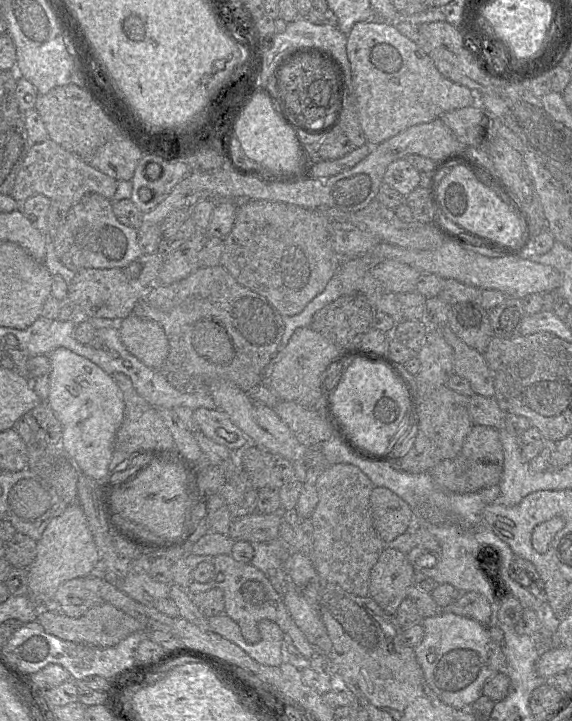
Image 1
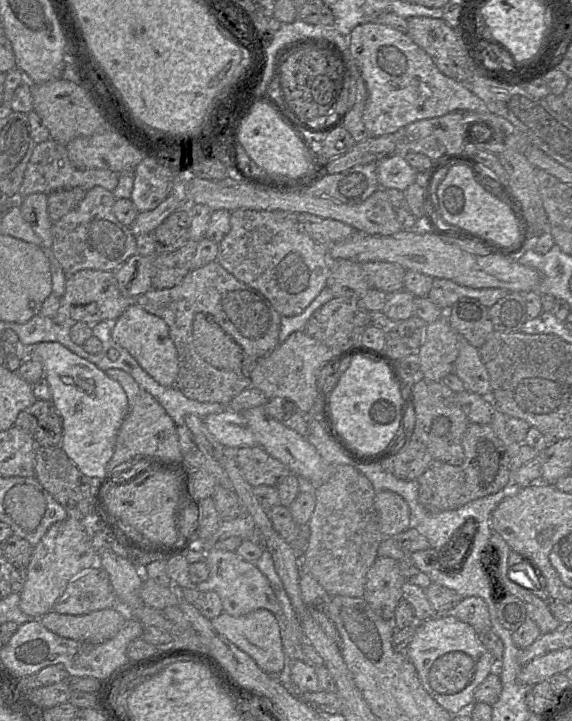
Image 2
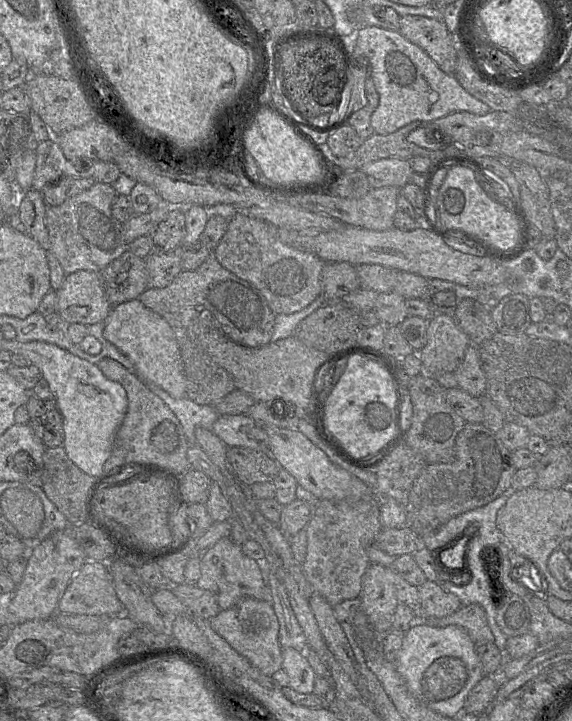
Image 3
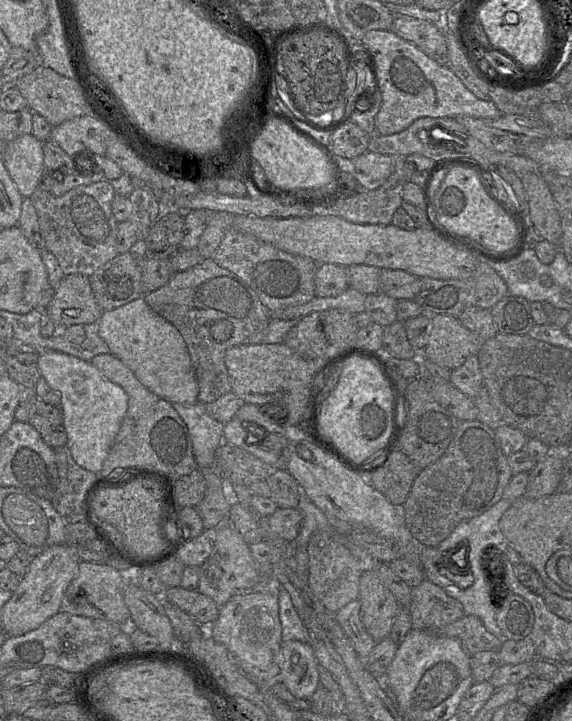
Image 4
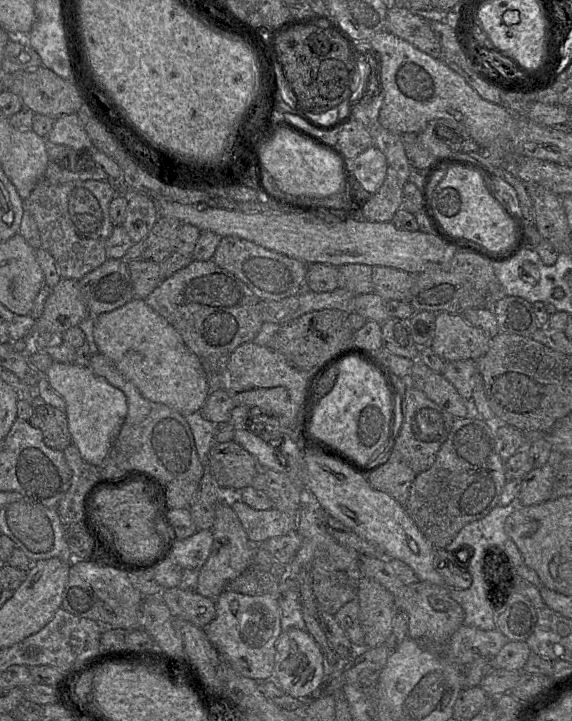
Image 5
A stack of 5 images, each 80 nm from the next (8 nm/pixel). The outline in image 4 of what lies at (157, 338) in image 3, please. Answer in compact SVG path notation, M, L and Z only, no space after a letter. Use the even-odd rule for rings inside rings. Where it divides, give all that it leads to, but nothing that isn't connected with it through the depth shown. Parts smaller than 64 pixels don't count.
M143 297L103 311L98 322L99 336L108 345L110 354L121 360L149 391L170 403L198 402L199 386L183 337L174 325L154 312Z

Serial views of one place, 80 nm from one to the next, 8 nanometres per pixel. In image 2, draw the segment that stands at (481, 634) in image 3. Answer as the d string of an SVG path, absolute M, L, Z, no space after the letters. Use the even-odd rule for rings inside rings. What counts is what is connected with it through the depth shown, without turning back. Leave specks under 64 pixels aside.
M480 597L463 598L455 607L436 612L432 618L455 617L467 623L479 634L491 631L488 606Z

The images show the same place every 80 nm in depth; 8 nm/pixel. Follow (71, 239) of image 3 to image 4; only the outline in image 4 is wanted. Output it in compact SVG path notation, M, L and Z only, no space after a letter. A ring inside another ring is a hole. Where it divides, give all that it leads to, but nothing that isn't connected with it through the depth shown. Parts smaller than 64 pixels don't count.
M107 180L78 186L59 197L46 191L40 183L31 195L45 249L54 255L64 276L82 274L89 277L119 254L118 222L112 213L115 196L115 189Z

